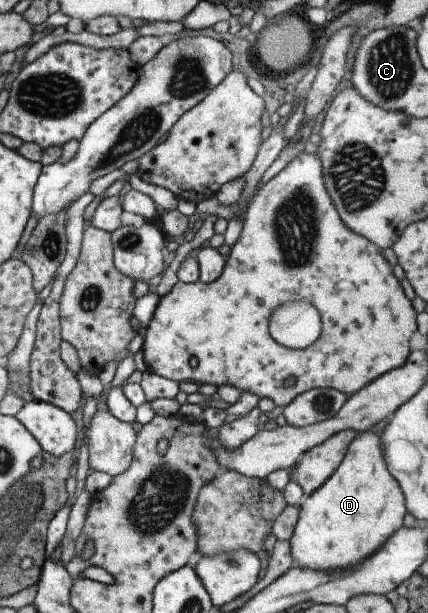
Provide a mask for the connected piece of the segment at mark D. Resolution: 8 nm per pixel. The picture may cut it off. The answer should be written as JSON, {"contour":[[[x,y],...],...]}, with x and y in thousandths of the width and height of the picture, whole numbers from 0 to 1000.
{"contour":[[[869,698],[843,705],[815,721],[792,760],[759,781],[759,786],[699,819],[696,843],[678,874],[675,897],[692,923],[729,930],[806,930],[834,923],[900,887],[900,881],[937,861],[949,829],[942,806],[923,780],[904,770],[890,744],[888,705]]]}

